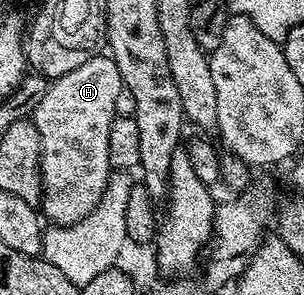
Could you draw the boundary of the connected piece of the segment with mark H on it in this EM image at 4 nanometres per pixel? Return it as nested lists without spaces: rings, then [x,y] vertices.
[[[98,55],[87,59],[87,63],[82,63],[79,67],[75,67],[75,71],[67,71],[67,75],[50,80],[49,90],[46,91],[43,95],[43,99],[39,99],[39,103],[33,108],[31,120],[33,126],[39,131],[39,143],[41,144],[41,203],[39,209],[46,222],[52,223],[54,226],[79,223],[79,221],[87,216],[88,213],[96,207],[96,204],[99,203],[100,197],[103,195],[104,189],[107,187],[111,176],[111,166],[109,156],[107,155],[107,134],[111,131],[113,118],[117,116],[115,99],[118,98],[121,87],[119,67],[113,61],[112,56]]]

